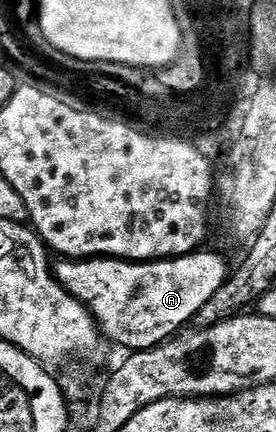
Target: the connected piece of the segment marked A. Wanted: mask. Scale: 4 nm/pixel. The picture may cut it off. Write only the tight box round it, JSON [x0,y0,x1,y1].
[54,248,230,352]

